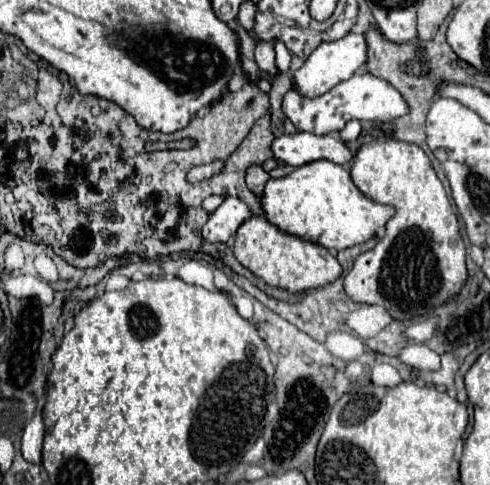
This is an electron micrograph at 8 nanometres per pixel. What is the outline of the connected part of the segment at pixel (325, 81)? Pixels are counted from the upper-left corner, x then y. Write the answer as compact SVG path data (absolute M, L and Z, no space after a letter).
M347 34L341 40L335 42L323 42L307 60L305 64L293 72L293 84L295 88L299 88L299 92L303 92L303 96L321 96L323 92L331 90L333 86L337 86L343 80L349 80L355 70L367 60L367 42L365 42L365 34Z

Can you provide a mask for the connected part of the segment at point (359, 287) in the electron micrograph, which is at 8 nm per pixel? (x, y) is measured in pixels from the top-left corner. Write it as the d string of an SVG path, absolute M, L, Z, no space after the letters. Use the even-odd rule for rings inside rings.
M385 140L385 142L367 142L363 144L357 154L353 156L351 164L351 178L355 186L375 202L391 204L397 208L395 216L387 222L387 234L381 242L361 254L353 268L345 276L345 292L353 302L361 304L379 304L387 308L387 312L395 320L409 320L413 316L423 316L431 308L445 304L449 298L455 298L465 284L467 268L465 268L465 246L459 234L457 216L451 210L447 192L437 178L429 156L415 144L401 142L401 140Z

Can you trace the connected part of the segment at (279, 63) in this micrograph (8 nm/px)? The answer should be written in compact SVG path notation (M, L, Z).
M277 42L275 44L275 66L281 70L281 72L287 72L289 70L289 64L291 64L291 52L283 46L283 42Z

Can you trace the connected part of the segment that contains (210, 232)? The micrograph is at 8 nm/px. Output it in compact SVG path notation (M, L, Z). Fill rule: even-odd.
M227 196L223 204L209 214L207 224L203 226L203 238L213 244L227 242L237 232L239 224L243 224L243 220L247 220L249 216L251 212L243 200Z

